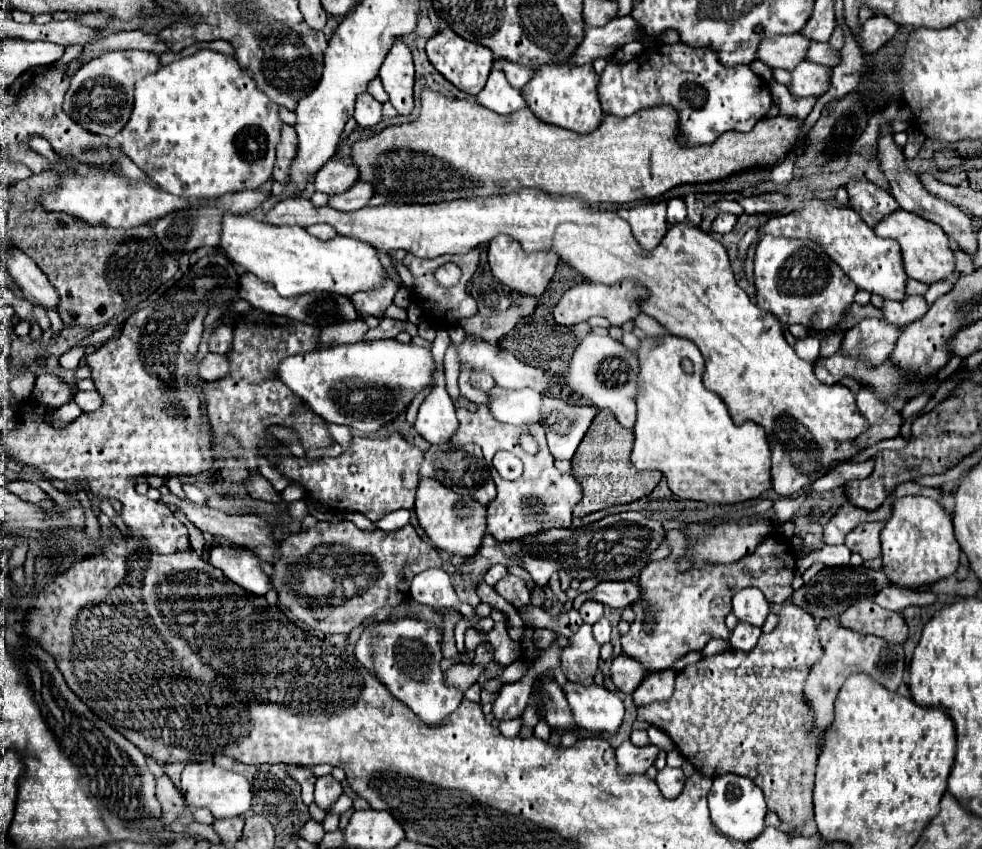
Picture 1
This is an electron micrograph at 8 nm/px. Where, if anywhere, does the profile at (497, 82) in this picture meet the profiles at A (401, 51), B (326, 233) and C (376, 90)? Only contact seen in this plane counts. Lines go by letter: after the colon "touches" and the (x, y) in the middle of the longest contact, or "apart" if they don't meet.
A: apart
B: apart
C: apart

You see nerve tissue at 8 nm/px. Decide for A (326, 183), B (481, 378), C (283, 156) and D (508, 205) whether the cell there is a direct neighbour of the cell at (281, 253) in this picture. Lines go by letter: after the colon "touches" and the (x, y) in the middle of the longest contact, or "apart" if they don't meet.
A: apart
B: apart
C: apart
D: touches (283, 224)

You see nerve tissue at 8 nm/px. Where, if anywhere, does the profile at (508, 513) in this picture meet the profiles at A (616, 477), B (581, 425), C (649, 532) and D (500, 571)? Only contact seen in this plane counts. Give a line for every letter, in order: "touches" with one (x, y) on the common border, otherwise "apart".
A: touches (581, 493)
B: touches (551, 453)
C: touches (527, 537)
D: apart

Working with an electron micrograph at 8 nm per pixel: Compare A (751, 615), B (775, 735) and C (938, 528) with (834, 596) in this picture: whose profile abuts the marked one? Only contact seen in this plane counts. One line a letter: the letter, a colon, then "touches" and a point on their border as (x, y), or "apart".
A: apart
B: touches (805, 610)
C: touches (886, 576)

